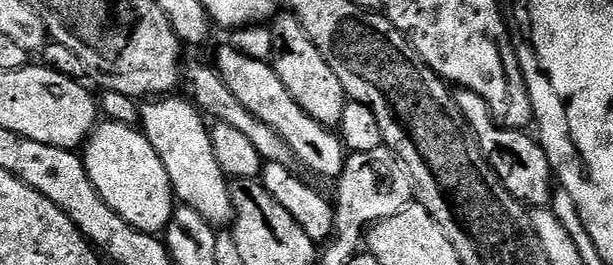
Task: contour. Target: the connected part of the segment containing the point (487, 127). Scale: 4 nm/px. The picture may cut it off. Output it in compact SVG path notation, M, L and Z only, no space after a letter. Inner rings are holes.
M462 90L456 91L454 97L459 113L463 115L464 120L467 122L467 127L471 129L475 139L479 142L483 157L487 159L491 169L498 174L499 180L505 186L505 190L509 195L528 209L546 209L553 196L553 191L551 192L553 173L549 158L538 139L531 137L530 140L527 137L528 133L523 130L500 128L492 120L491 113L487 111L485 98Z

